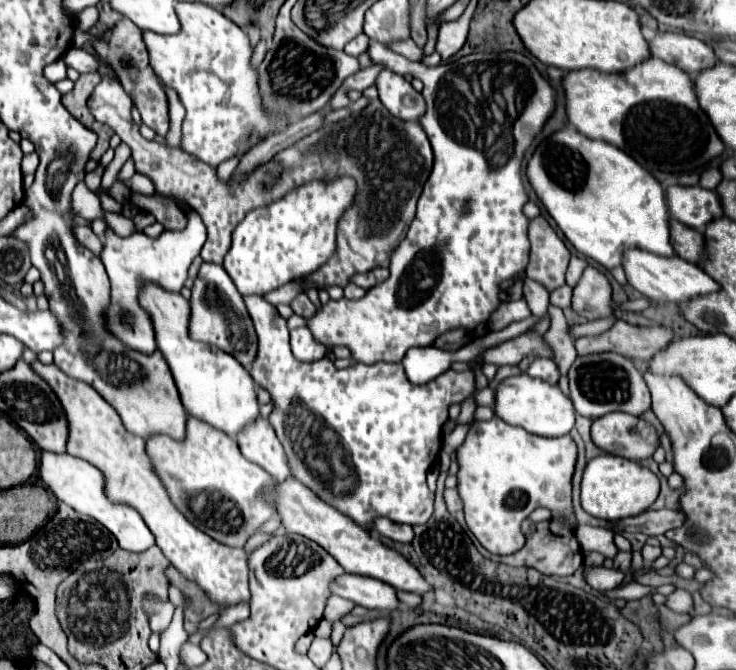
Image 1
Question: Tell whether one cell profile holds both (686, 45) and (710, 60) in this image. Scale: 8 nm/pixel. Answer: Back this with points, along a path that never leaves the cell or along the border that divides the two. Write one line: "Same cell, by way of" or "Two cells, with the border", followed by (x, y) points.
Same cell, by way of (702, 50)

